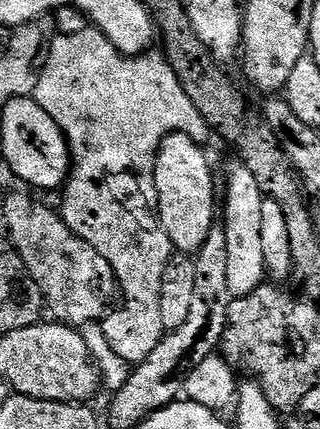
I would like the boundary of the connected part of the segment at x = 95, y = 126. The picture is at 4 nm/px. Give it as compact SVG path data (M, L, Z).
M92 26L57 37L53 44L51 41L47 45L34 98L38 106L58 122L68 139L72 163L66 184L68 197L64 205L59 205L58 211L71 232L94 246L114 270L122 300L124 296L124 308L113 307L103 317L102 327L114 354L121 356L125 364L135 366L141 364L166 335L162 314L158 314L158 294L162 288L162 270L174 254L156 211L156 153L161 141L172 132L181 132L191 140L204 142L210 136L210 129L159 51L125 56L112 47L103 32Z

